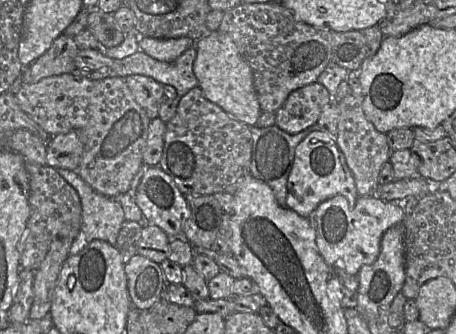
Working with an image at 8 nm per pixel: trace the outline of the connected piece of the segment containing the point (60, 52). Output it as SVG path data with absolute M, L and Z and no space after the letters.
M59 35L44 54L24 67L21 82L32 84L49 76L73 73L76 70L74 58L78 51L74 38Z

